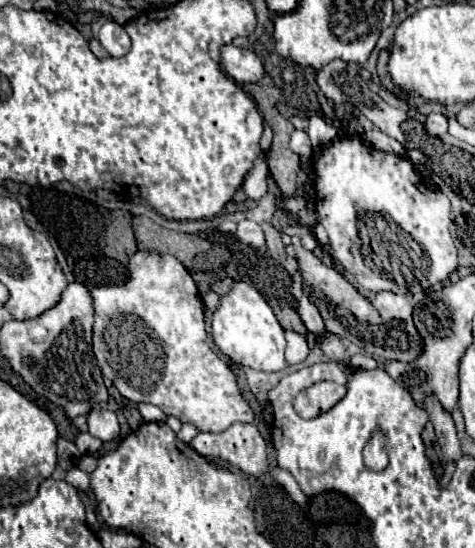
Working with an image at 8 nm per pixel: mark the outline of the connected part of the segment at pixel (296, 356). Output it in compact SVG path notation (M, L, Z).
M287 331L285 339L287 339L287 351L285 351L287 365L293 367L293 365L305 361L307 355L309 355L309 347L307 347L305 337L299 335L299 333L295 333L295 331Z

